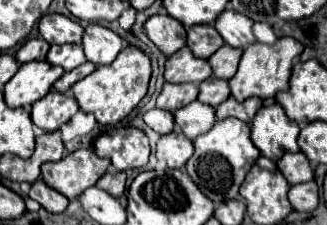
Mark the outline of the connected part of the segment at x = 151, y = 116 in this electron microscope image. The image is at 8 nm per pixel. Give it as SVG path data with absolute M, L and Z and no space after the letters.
M153 108L153 110L145 112L143 120L145 120L145 124L147 124L151 130L155 130L155 132L161 134L161 136L173 132L173 128L175 128L173 114L167 112L167 110L161 110L161 108Z

